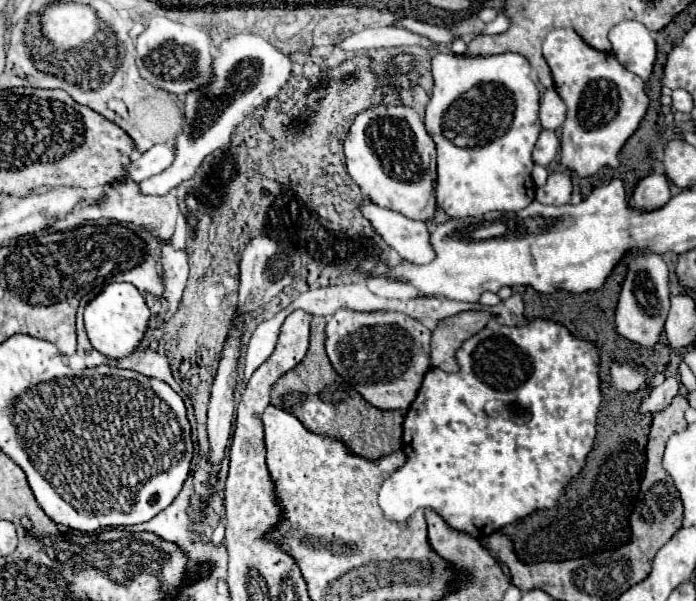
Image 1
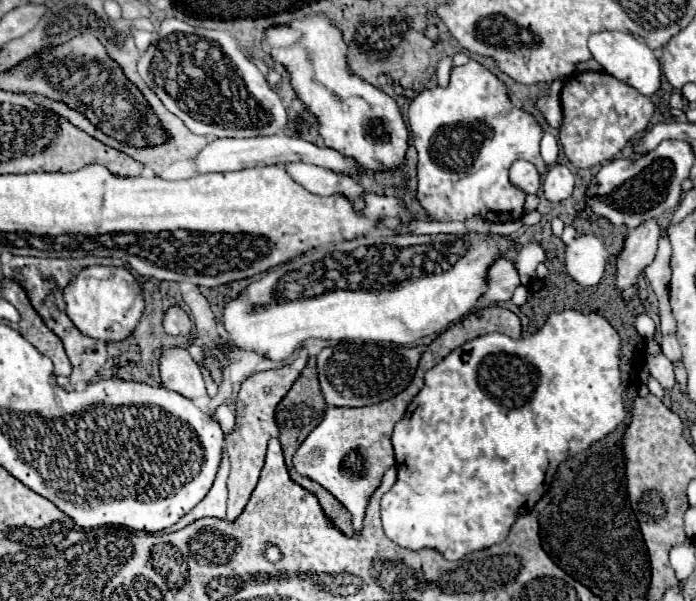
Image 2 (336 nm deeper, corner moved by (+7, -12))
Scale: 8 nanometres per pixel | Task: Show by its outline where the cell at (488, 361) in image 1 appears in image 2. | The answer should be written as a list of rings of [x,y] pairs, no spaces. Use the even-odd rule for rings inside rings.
[[[565,310],[551,314],[541,330],[531,334],[529,338],[519,338],[513,340],[501,332],[485,334],[475,340],[465,342],[457,350],[453,350],[449,356],[445,356],[439,364],[429,368],[425,372],[425,386],[421,392],[409,402],[403,418],[395,424],[393,430],[393,448],[395,448],[395,458],[397,458],[397,472],[399,478],[395,486],[383,496],[381,500],[381,520],[387,538],[391,538],[395,544],[409,548],[409,550],[423,550],[423,548],[433,548],[441,552],[447,560],[461,560],[463,556],[485,550],[493,544],[499,544],[507,538],[511,524],[521,516],[527,514],[539,500],[541,496],[549,490],[549,484],[563,460],[569,456],[589,448],[593,442],[605,438],[609,432],[617,428],[617,424],[625,418],[625,408],[623,408],[623,388],[621,388],[621,372],[619,372],[619,334],[615,328],[597,314],[581,314],[577,310]]]

